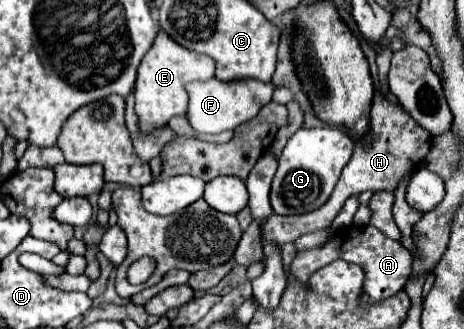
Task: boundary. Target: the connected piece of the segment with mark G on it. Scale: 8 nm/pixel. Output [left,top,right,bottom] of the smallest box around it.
[270,127,354,215]

